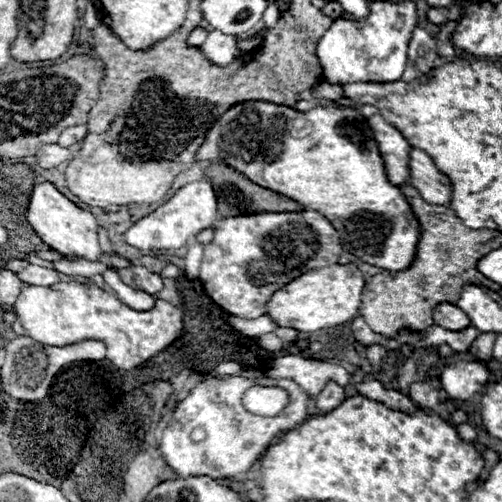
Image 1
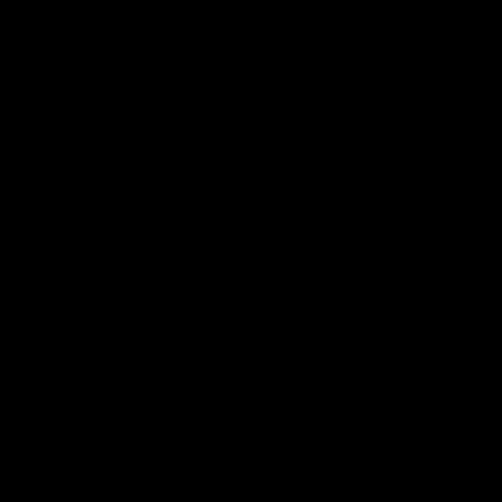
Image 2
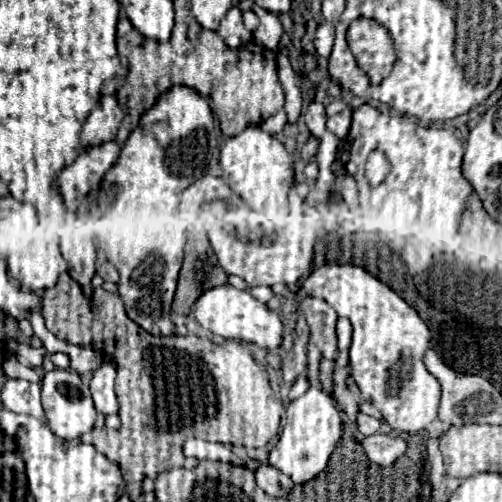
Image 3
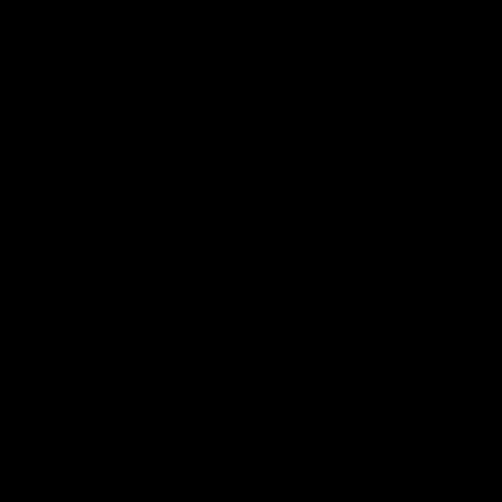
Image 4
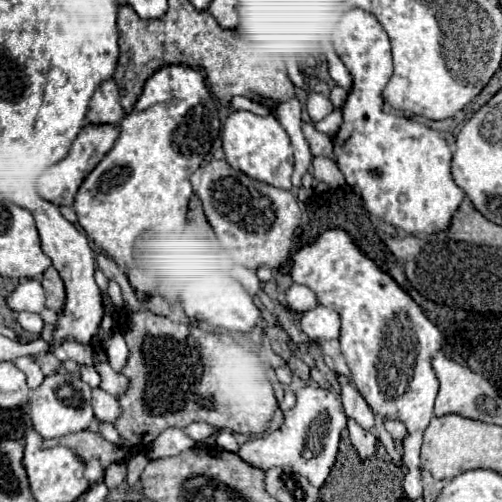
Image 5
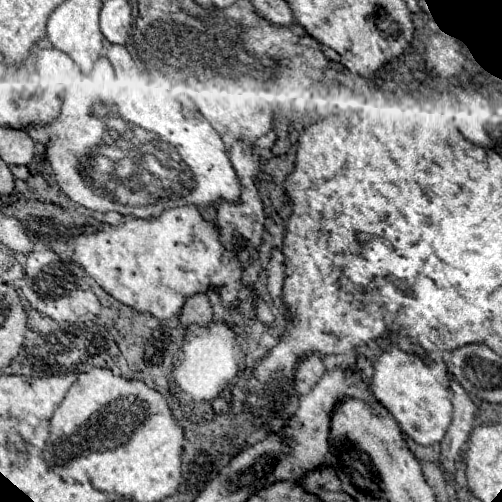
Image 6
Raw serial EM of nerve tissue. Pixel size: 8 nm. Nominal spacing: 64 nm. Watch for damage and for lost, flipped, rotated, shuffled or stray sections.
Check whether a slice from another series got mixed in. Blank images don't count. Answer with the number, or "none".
6

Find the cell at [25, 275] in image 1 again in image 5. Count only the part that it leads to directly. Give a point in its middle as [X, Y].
[354, 406]

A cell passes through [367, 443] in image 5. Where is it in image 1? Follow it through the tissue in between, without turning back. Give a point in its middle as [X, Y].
[8, 286]

